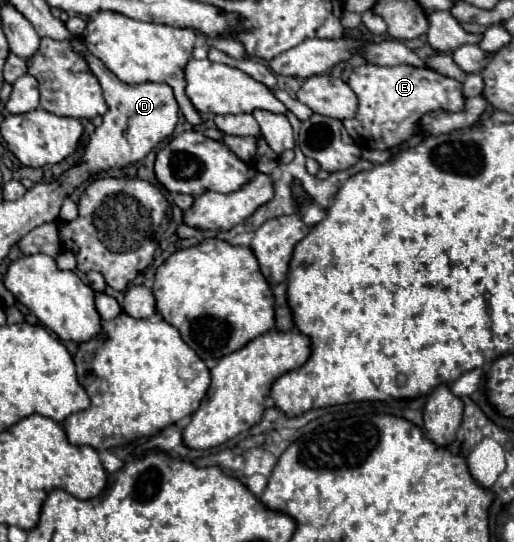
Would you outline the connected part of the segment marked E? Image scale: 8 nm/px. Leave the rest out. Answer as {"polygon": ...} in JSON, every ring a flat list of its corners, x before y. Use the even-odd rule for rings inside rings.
{"polygon":[[374,63,360,65,352,71,348,85,360,99,354,119,346,119,344,127,362,149,392,149,406,143,420,131,420,119,430,111,462,111,462,83,440,75,430,67,380,67]]}

